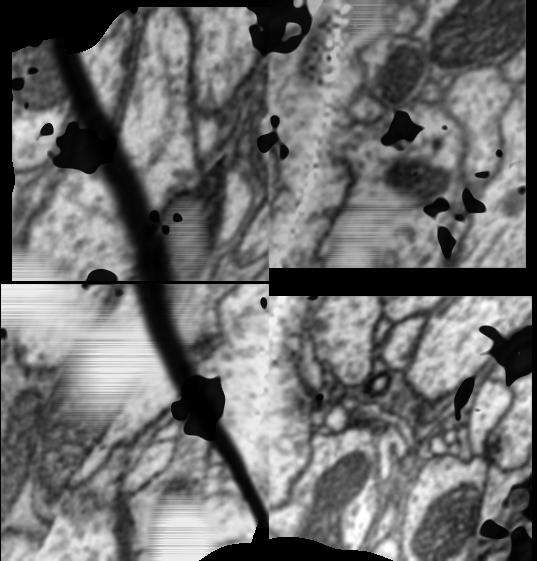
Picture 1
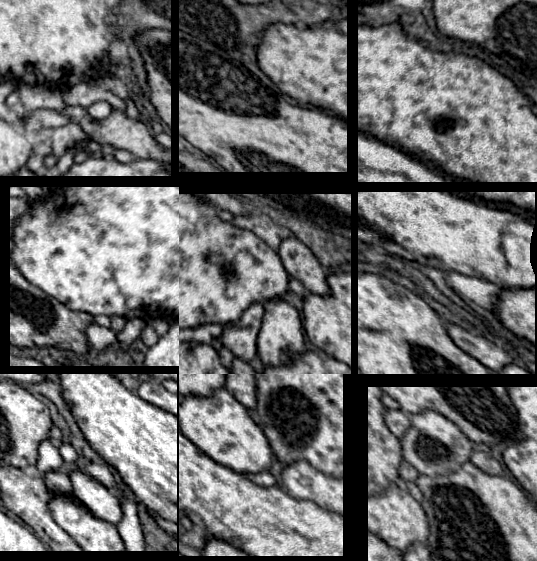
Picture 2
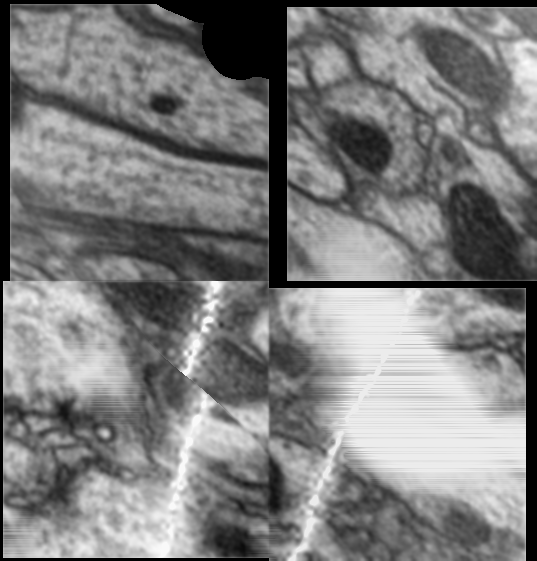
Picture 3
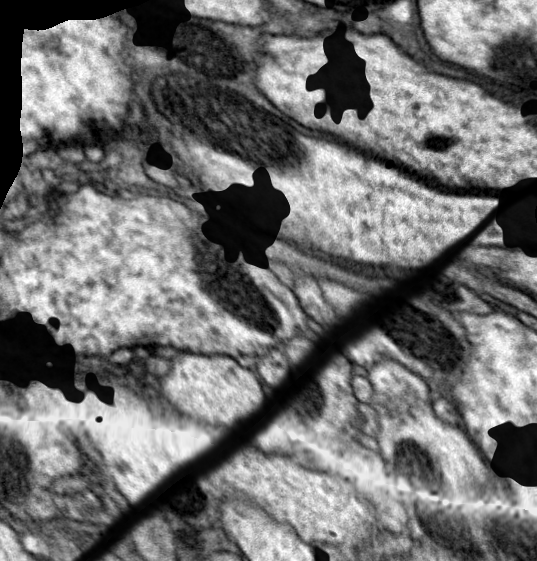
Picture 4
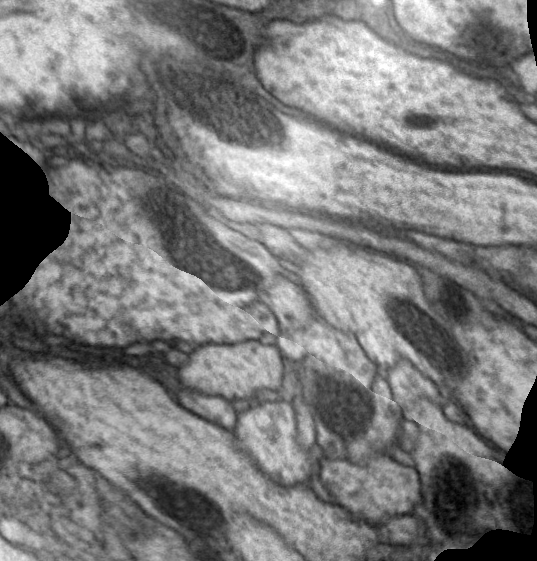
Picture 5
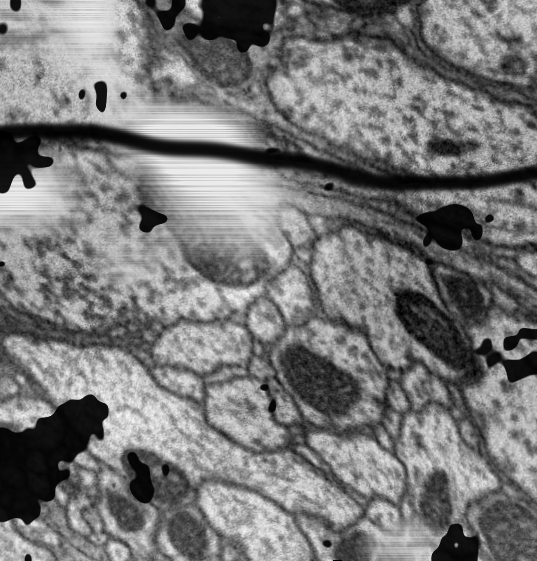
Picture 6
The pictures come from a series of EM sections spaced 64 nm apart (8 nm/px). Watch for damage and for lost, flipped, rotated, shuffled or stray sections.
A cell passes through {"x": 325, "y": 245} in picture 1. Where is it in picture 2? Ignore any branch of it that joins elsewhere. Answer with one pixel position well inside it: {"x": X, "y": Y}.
{"x": 238, "y": 374}

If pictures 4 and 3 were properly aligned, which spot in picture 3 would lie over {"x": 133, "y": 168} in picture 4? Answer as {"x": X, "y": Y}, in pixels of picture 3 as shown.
{"x": 136, "y": 449}

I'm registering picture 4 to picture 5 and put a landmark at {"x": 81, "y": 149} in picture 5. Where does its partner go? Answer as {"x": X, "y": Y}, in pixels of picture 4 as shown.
{"x": 94, "y": 176}

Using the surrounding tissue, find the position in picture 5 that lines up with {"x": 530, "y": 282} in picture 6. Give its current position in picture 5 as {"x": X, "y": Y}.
{"x": 511, "y": 283}

